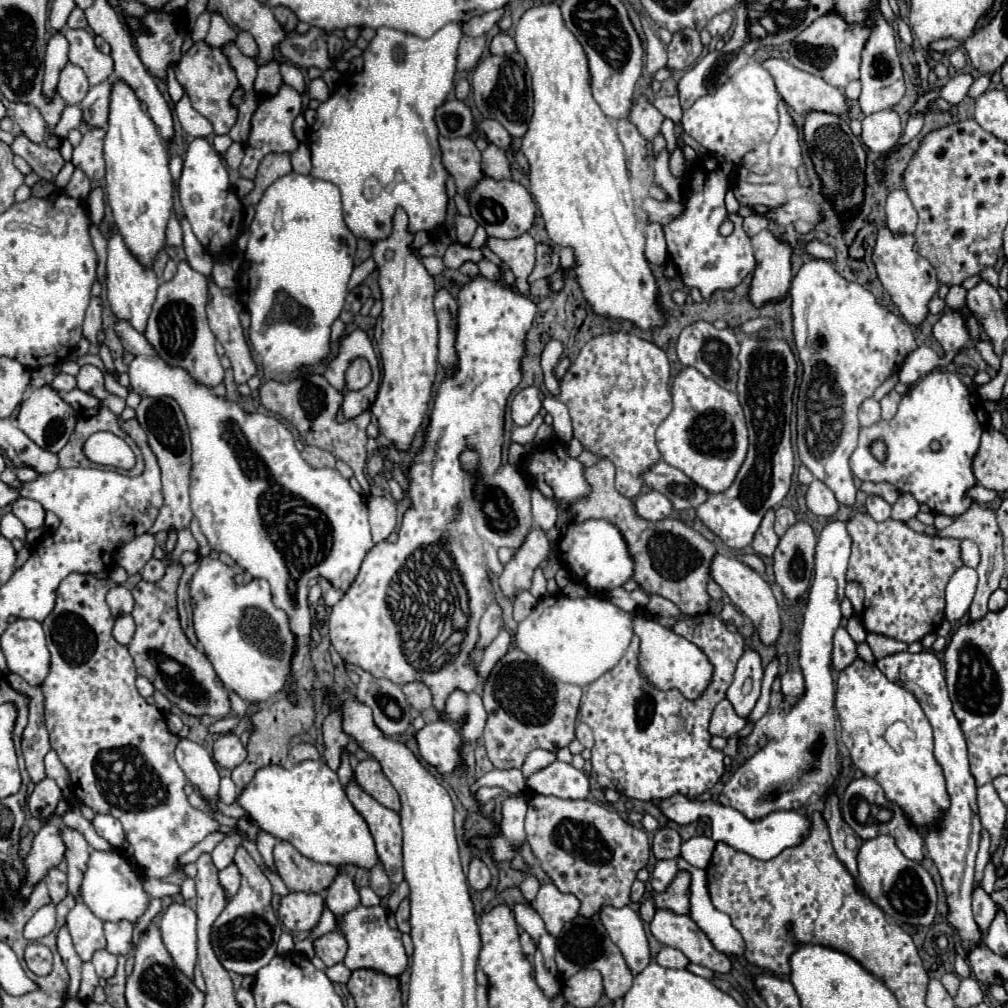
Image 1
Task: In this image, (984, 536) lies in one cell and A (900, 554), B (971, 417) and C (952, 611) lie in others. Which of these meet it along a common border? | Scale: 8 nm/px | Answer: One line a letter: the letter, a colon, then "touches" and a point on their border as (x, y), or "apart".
A: touches (947, 537)
B: touches (964, 512)
C: touches (975, 589)

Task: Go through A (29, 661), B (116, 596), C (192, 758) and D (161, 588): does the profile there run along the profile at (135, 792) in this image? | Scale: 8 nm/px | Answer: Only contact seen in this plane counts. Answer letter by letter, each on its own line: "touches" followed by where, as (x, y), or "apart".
A: touches (48, 651)
B: touches (110, 610)
C: touches (179, 765)
D: touches (132, 660)

